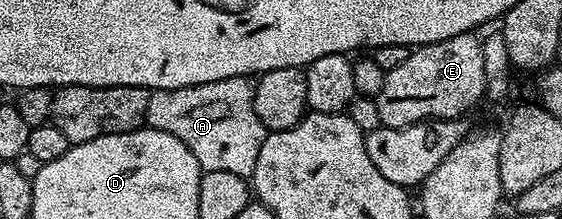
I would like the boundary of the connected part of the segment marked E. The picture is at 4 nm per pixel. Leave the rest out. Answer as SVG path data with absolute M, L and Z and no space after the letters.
M476 32L463 35L451 35L439 43L416 46L399 63L399 67L388 70L383 79L383 87L375 98L379 107L379 119L387 129L398 129L415 124L416 121L452 121L464 118L468 109L476 107L486 96L486 84L483 67L482 38Z

